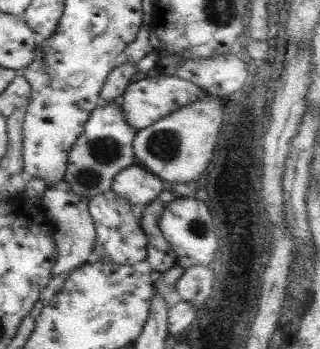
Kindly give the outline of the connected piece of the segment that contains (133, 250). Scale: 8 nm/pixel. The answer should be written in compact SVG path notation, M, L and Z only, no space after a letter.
M112 189L89 198L89 212L94 220L96 232L92 260L101 257L108 262L133 265L146 259L148 238L141 228L140 221L132 214L132 205L133 203L128 203Z

